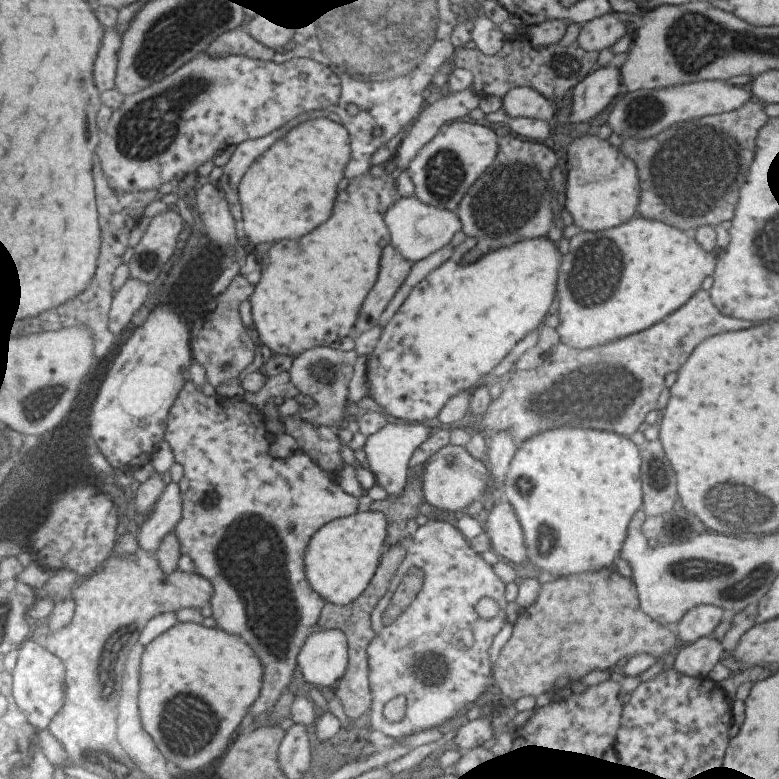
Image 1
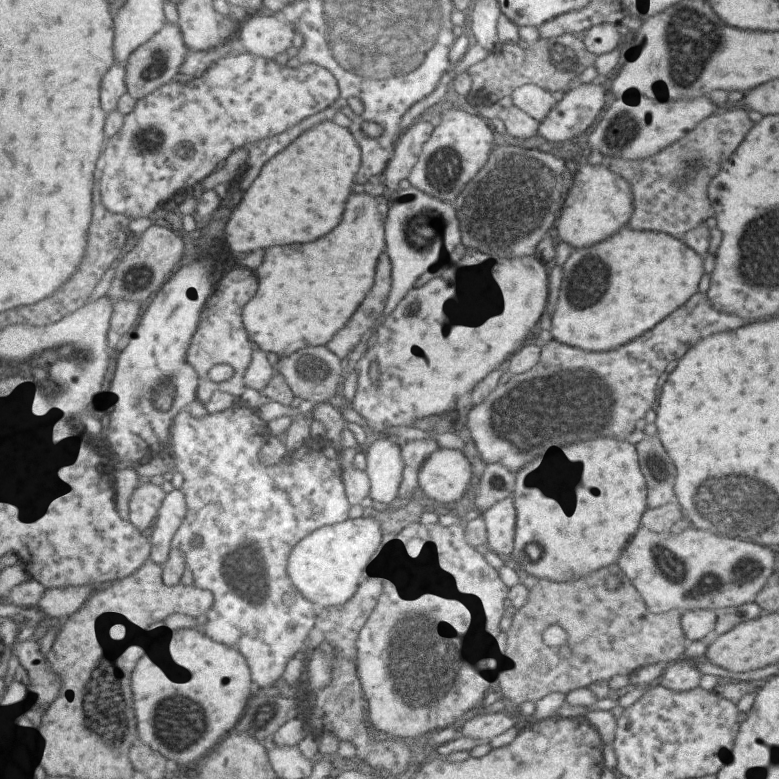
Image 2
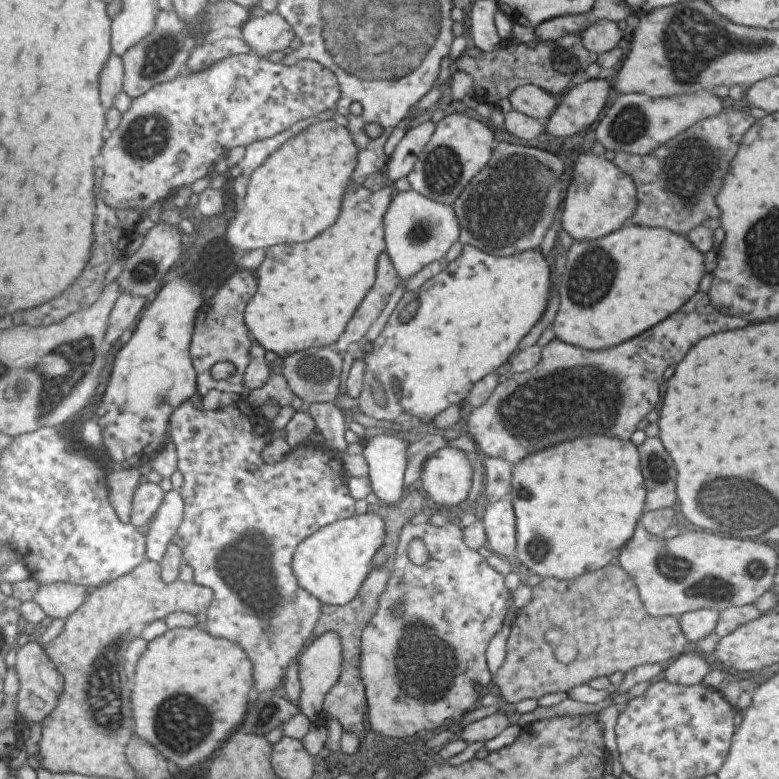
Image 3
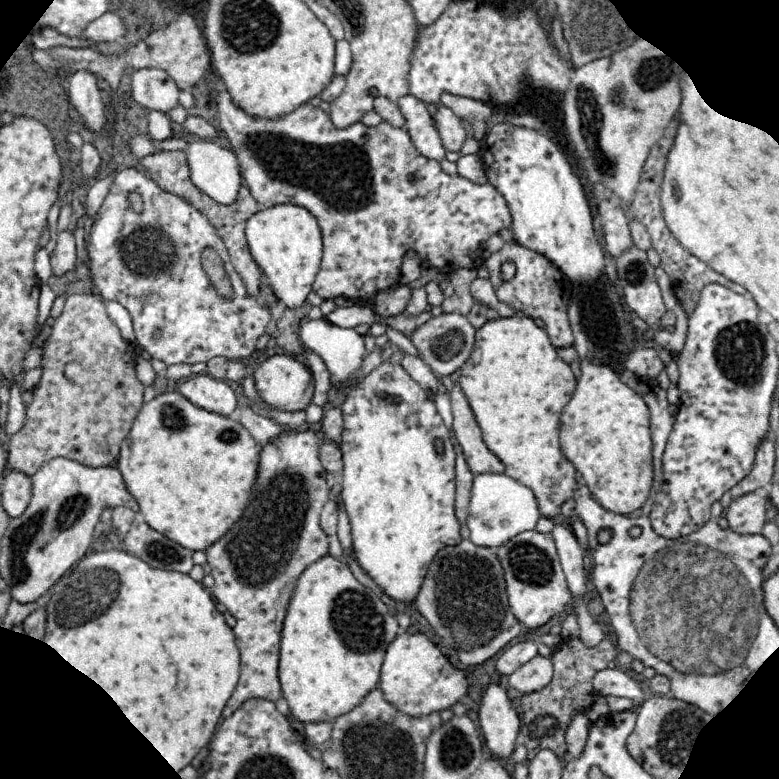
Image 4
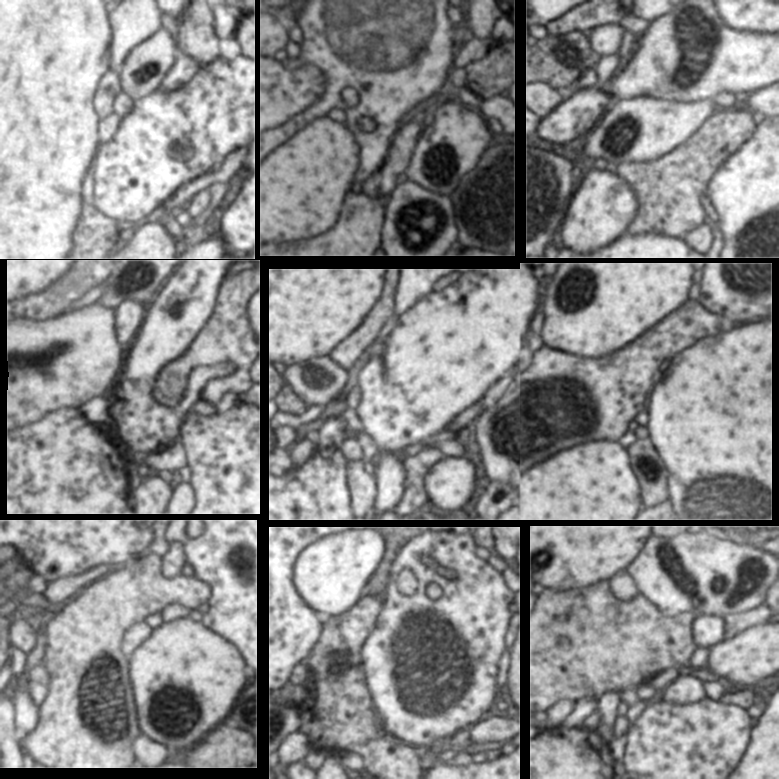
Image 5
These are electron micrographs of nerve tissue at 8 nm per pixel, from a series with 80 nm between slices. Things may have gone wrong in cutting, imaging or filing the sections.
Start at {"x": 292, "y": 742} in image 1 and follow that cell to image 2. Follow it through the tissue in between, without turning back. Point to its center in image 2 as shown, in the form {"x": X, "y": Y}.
{"x": 289, "y": 762}

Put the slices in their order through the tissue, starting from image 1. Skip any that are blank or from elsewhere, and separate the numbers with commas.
1, 4, 3, 2, 5

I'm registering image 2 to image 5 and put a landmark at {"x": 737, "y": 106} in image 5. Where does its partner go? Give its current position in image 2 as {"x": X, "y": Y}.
{"x": 731, "y": 108}

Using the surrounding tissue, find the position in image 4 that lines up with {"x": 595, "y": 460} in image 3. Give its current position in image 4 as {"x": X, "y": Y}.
{"x": 209, "y": 510}

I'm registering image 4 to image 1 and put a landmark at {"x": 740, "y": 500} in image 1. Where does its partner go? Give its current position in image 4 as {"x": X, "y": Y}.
{"x": 89, "y": 601}

